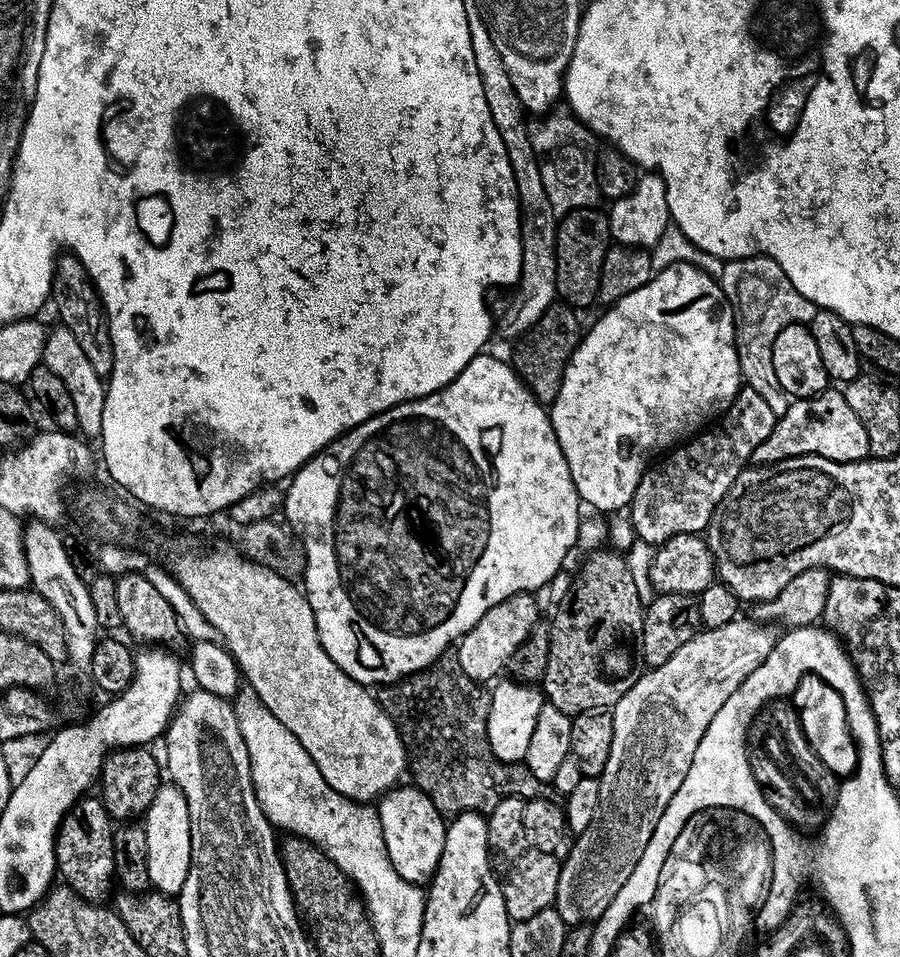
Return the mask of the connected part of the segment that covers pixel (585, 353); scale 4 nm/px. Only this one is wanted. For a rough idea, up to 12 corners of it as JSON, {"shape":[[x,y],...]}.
{"shape":[[666,266],[585,331],[552,429],[581,501],[627,509],[729,411],[736,318]]}

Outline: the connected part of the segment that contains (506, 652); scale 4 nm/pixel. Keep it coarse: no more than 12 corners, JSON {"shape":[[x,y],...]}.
{"shape":[[535,595],[490,606],[460,637],[462,670],[495,681],[541,619]]}

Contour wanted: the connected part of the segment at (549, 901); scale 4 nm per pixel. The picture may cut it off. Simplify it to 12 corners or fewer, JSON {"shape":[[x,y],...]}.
{"shape":[[525,801],[486,816],[508,919],[555,905],[561,861],[522,826]]}

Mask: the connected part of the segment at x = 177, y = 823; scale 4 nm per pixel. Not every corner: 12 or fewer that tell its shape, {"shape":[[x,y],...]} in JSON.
{"shape":[[161,783],[142,823],[152,888],[175,897],[190,870],[190,810]]}

